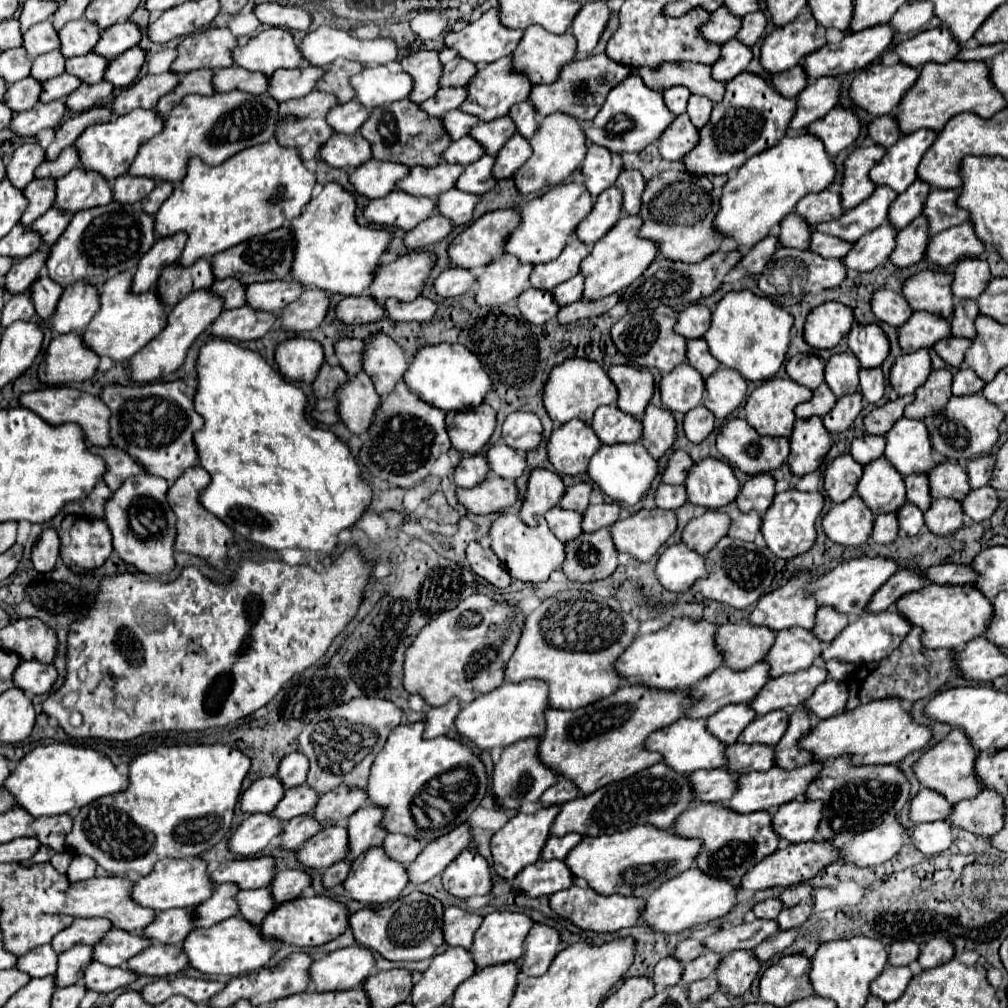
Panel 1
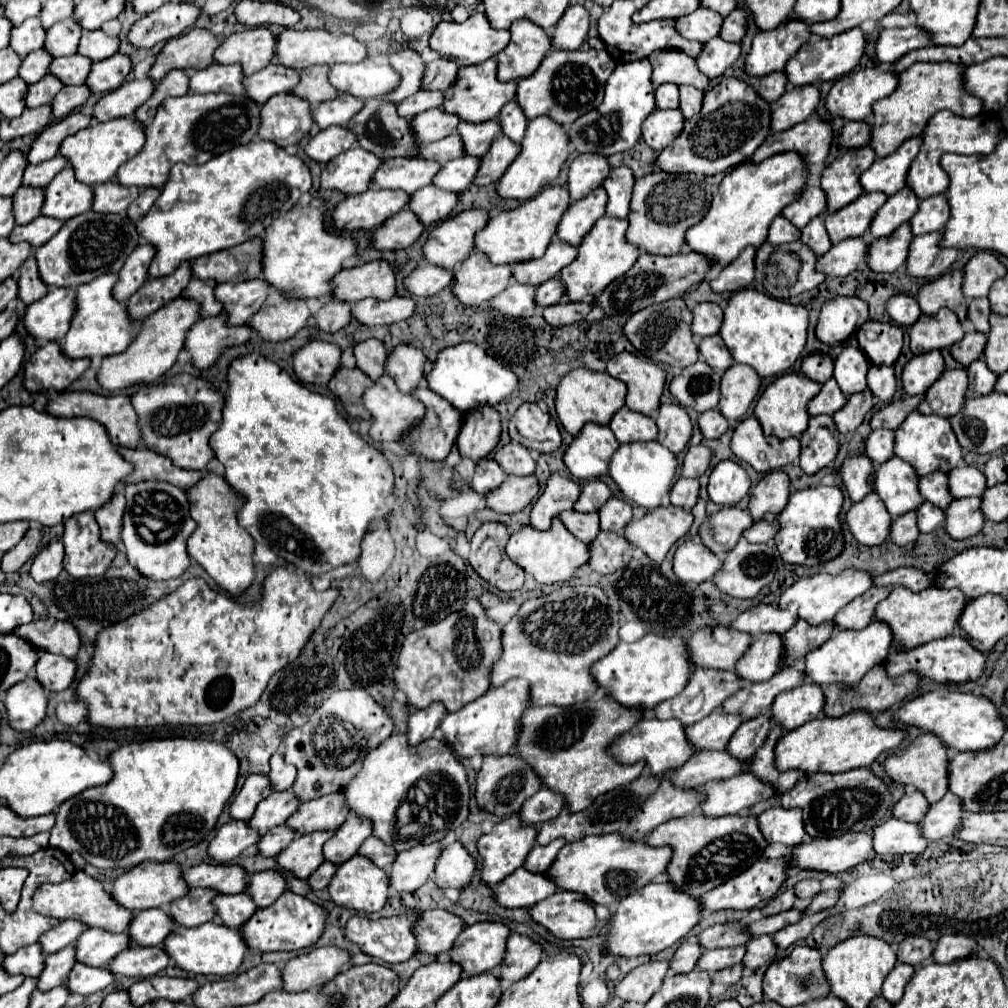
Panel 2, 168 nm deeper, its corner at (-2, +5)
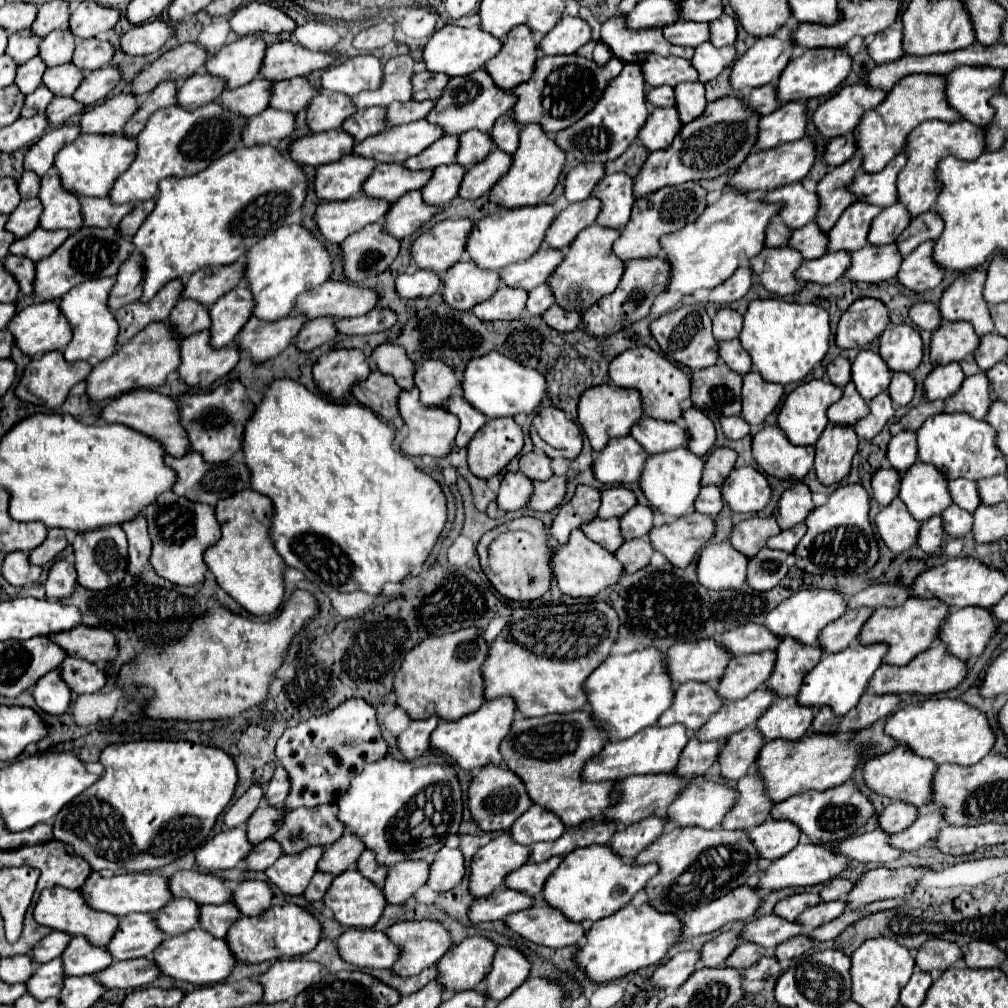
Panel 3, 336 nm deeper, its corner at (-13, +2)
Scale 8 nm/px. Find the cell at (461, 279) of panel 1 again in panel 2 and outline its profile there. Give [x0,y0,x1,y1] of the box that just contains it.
[404,265,454,297]

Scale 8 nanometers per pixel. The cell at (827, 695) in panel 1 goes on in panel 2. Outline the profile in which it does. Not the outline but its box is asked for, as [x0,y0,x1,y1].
[772,683,826,731]

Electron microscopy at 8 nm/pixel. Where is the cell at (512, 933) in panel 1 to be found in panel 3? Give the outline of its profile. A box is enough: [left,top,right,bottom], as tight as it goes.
[437,936,495,992]

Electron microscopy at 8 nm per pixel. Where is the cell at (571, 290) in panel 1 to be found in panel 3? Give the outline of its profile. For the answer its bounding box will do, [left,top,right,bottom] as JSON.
[527,284,555,316]

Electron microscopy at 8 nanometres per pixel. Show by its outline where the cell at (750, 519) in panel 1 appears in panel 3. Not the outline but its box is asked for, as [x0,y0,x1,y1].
[767,524,807,552]

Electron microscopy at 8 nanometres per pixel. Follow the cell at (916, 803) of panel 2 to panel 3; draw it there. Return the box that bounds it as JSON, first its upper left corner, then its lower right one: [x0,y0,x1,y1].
[879,802,917,834]

